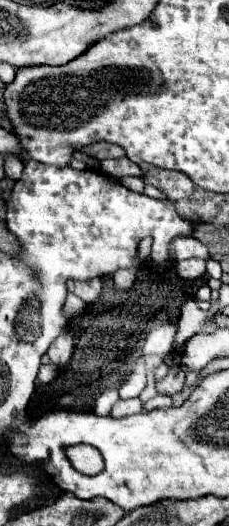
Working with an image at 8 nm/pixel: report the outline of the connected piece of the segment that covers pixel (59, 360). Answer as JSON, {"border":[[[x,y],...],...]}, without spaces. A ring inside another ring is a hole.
{"border":[[[62,333],[50,347],[48,347],[48,357],[54,365],[66,365],[72,357],[74,351],[74,339],[70,333]]]}

